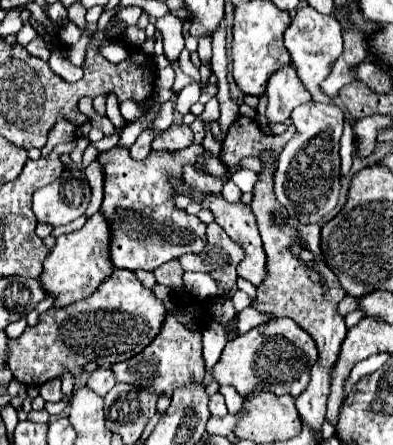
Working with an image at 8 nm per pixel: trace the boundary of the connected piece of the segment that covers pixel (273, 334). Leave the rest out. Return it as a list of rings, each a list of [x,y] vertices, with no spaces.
[[[278,318],[230,340],[220,360],[214,364],[212,376],[220,386],[234,386],[244,398],[254,394],[254,390],[266,390],[276,396],[290,394],[298,398],[310,382],[310,368],[314,360],[318,360],[314,340],[292,320]]]

